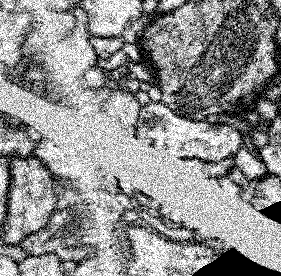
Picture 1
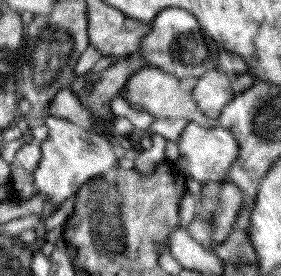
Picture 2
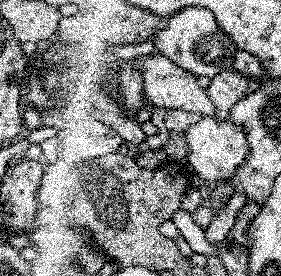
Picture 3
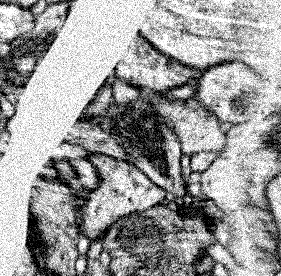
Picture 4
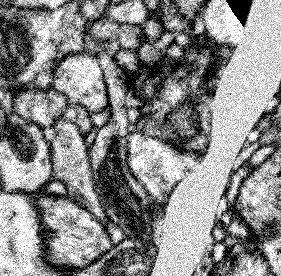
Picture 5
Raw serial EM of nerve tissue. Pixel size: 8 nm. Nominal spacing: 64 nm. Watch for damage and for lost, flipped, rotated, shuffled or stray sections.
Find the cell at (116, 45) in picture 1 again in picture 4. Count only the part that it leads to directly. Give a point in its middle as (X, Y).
(198, 162)

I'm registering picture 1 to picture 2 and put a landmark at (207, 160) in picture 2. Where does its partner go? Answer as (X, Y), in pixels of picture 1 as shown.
(118, 6)

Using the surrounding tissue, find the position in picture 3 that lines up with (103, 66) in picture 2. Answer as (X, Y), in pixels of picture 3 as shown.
(114, 53)

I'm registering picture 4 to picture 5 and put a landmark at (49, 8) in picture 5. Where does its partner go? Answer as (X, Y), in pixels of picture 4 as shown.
(275, 183)

